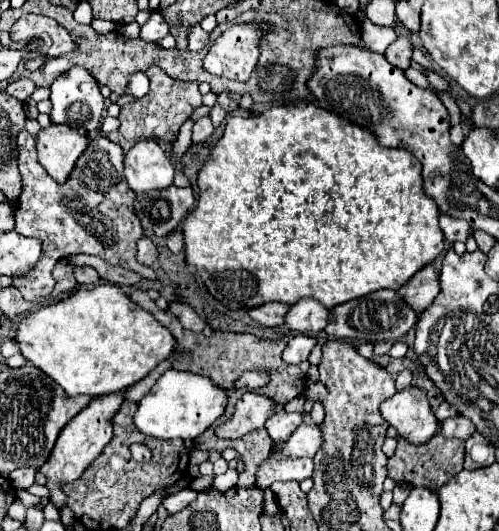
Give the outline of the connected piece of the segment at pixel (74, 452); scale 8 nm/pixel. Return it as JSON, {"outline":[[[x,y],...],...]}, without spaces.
{"outline":[[[122,392],[120,394],[110,394],[110,396],[100,396],[100,398],[92,400],[92,404],[86,410],[82,410],[74,420],[70,420],[70,424],[66,424],[66,428],[60,432],[60,436],[56,440],[56,446],[54,446],[54,452],[50,454],[46,464],[42,464],[42,468],[40,468],[42,476],[46,476],[46,486],[50,490],[50,500],[58,510],[66,506],[66,494],[64,494],[62,486],[74,482],[90,466],[90,462],[102,452],[102,448],[110,442],[110,438],[112,438],[112,418],[118,412],[122,402],[124,402]]]}

